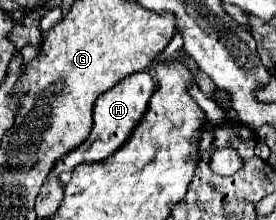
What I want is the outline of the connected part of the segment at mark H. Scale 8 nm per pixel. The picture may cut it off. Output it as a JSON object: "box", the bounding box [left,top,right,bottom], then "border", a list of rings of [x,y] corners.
{"box":[48,71,156,179],"border":[[[138,71],[138,73],[128,75],[120,83],[116,83],[112,89],[104,91],[94,103],[94,127],[92,127],[88,139],[82,145],[68,151],[62,159],[58,159],[56,165],[52,167],[52,171],[48,173],[48,179],[56,179],[60,173],[72,171],[80,163],[102,161],[102,159],[110,157],[130,137],[132,129],[136,127],[136,123],[144,115],[144,111],[148,107],[148,99],[152,97],[154,89],[156,89],[156,85],[154,85],[154,79],[150,77],[150,73],[148,71]]]}

